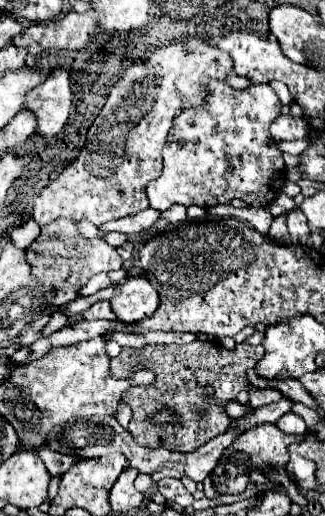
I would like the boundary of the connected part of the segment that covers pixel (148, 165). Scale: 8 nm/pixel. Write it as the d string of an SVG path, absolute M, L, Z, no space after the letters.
M202 38L156 48L144 62L126 66L88 130L94 148L84 148L78 158L36 196L32 218L40 226L58 218L86 218L94 226L100 226L108 220L118 220L148 208L146 184L162 172L162 148L172 128L172 118L188 106L204 104L206 92L200 86L202 78L224 80L228 72L232 72L232 58L208 46Z

